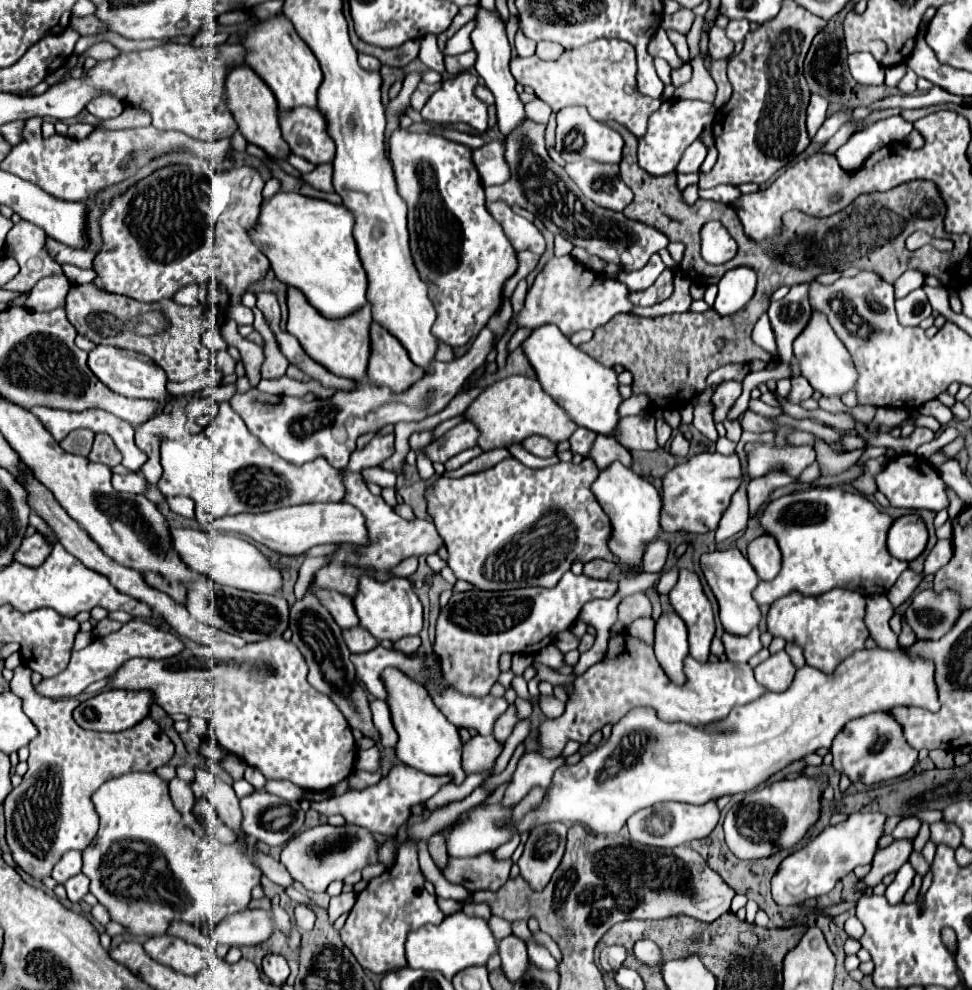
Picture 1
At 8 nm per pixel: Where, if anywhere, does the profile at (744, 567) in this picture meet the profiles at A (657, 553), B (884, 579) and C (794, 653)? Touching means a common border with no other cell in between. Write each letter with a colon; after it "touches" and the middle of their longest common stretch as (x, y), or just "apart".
A: apart
B: touches (753, 595)
C: apart

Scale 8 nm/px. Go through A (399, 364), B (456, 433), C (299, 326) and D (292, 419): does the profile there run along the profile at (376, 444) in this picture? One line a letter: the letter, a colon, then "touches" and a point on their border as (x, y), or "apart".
A: apart
B: apart
C: apart
D: touches (349, 458)

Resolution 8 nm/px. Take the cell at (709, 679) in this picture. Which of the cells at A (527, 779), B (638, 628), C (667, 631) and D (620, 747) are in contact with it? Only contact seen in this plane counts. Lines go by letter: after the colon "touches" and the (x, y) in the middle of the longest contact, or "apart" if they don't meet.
A: touches (547, 757)
B: touches (638, 637)
C: touches (665, 671)
D: touches (663, 719)

